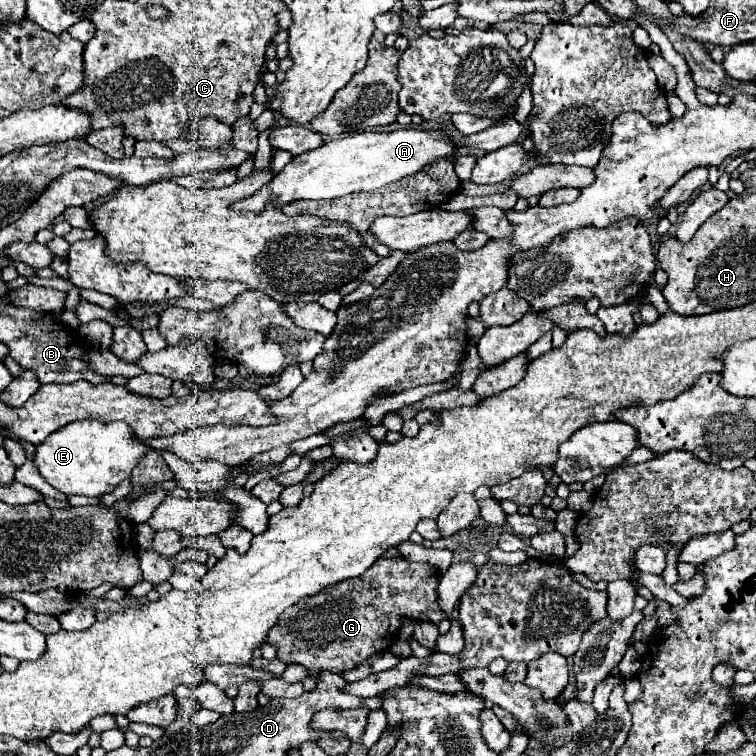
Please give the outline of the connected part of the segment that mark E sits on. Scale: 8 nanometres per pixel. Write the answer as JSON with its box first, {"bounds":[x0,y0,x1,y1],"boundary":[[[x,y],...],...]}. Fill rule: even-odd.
{"bounds":[34,421,150,497],"boundary":[[[74,421],[52,433],[36,447],[34,463],[42,477],[62,493],[100,497],[128,479],[130,471],[148,451],[150,447],[138,439],[124,421]]]}

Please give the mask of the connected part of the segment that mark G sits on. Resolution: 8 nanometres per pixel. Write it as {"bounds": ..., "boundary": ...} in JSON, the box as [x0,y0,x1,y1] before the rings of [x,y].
{"bounds":[268,547,446,677],"boundary":[[[390,547],[386,555],[382,555],[366,573],[352,579],[344,579],[336,585],[330,585],[322,589],[320,593],[312,597],[304,597],[302,601],[286,609],[278,617],[278,623],[270,629],[268,643],[276,647],[276,659],[280,659],[286,665],[292,665],[292,663],[304,665],[308,669],[308,675],[312,677],[316,677],[324,669],[332,673],[346,673],[350,669],[356,669],[368,657],[388,651],[396,643],[402,617],[410,617],[416,621],[432,621],[432,623],[440,623],[442,619],[446,619],[446,615],[436,603],[438,581],[440,581],[440,575],[434,567],[430,567],[428,563],[408,561],[406,557],[400,555],[398,547]]]}

